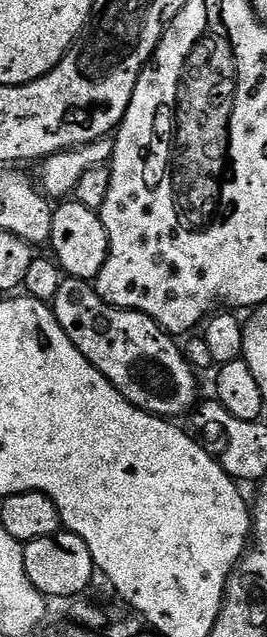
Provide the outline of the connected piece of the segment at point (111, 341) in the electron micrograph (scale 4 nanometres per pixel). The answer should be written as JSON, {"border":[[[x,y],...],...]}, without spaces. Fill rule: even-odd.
{"border":[[[70,277],[64,278],[61,289],[57,289],[53,310],[69,341],[134,407],[140,407],[151,415],[175,417],[171,415],[183,415],[200,402],[199,383],[195,380],[197,371],[187,360],[184,348],[180,344],[178,347],[175,344],[178,342],[145,313],[113,307],[99,296],[88,280]]]}

